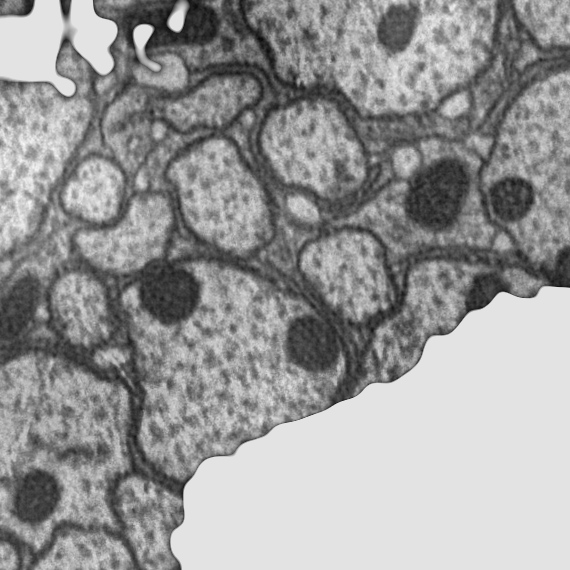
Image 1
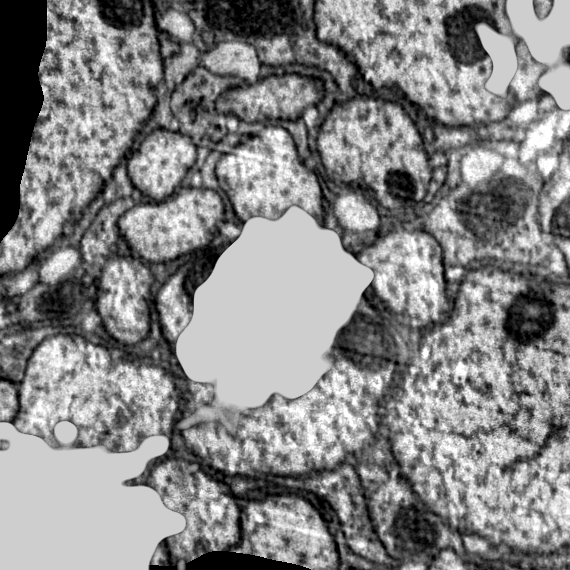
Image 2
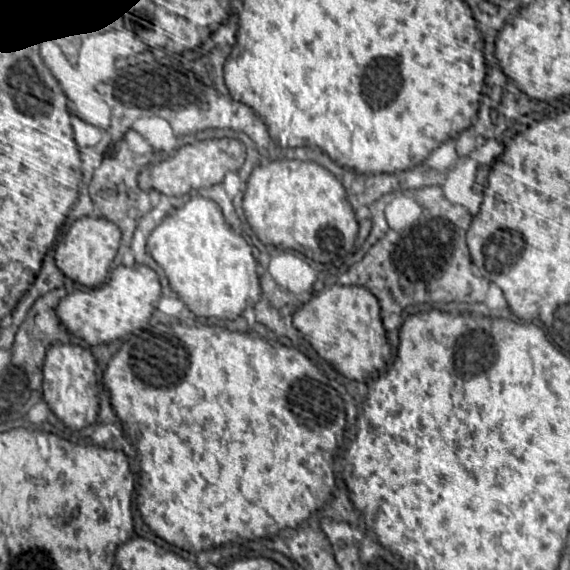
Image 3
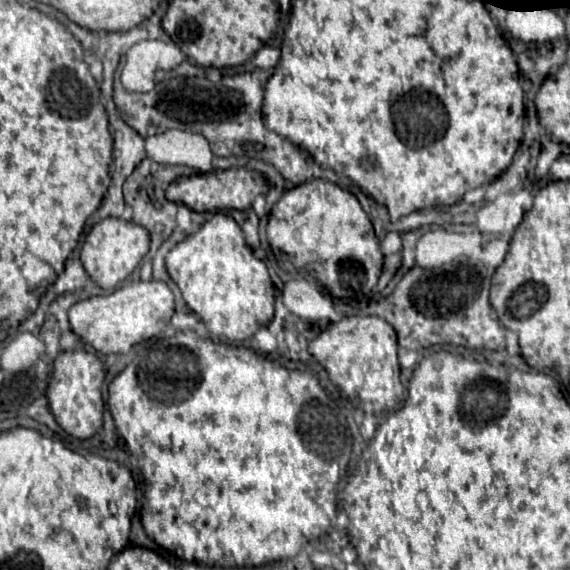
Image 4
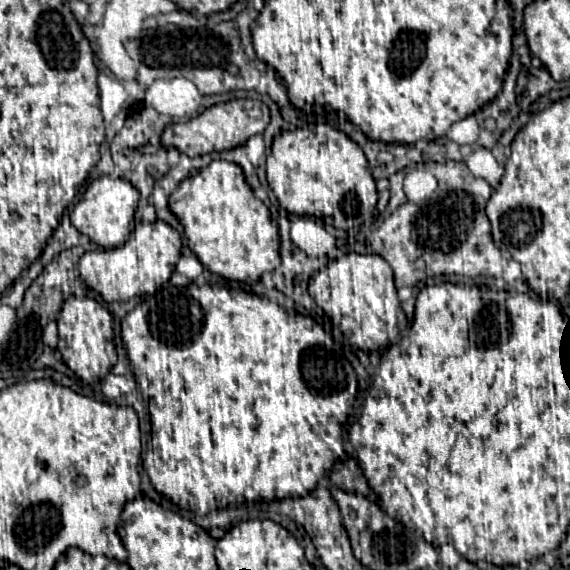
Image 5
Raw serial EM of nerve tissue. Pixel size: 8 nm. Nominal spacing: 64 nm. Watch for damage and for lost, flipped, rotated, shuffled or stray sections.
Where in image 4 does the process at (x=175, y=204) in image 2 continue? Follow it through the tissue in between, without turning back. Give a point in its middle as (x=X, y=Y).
(x=114, y=323)

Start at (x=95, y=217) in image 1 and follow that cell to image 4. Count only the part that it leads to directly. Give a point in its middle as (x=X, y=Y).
(x=115, y=247)

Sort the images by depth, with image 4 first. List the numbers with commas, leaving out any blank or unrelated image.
4, 2, 3, 5, 1

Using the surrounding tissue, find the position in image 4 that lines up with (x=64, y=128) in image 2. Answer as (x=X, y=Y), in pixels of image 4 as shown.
(x=15, y=219)

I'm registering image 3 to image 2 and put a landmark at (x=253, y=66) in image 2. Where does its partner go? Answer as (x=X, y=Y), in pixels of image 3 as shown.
(x=168, y=141)

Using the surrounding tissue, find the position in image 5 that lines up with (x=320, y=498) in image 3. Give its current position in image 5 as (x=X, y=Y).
(x=328, y=466)

